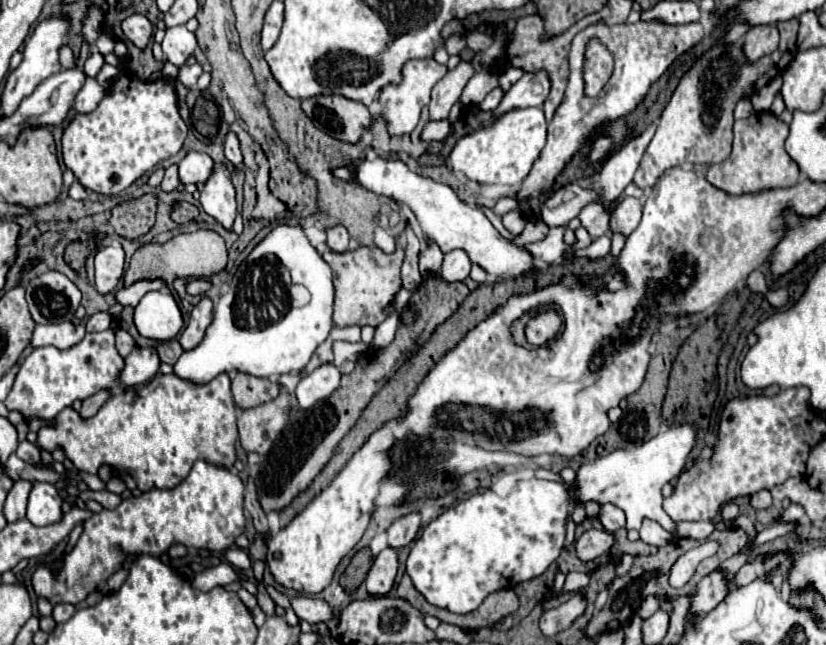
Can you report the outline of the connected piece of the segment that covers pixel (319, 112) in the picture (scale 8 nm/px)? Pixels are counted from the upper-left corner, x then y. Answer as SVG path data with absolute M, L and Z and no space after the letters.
M315 96L303 100L301 106L319 130L341 142L357 144L371 128L369 110L343 96Z

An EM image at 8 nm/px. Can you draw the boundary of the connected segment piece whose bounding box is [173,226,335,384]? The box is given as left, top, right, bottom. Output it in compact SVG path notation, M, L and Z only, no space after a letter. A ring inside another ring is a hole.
M277 226L239 266L229 284L229 292L223 294L215 306L213 324L203 342L195 350L183 352L173 370L179 378L197 384L205 384L229 370L261 378L297 372L309 364L313 352L327 340L333 328L334 297L331 268L307 242L303 230L299 226ZM275 262L289 270L293 284L303 284L311 292L307 306L283 308L283 304L275 304L275 280L269 278L269 270L275 270Z

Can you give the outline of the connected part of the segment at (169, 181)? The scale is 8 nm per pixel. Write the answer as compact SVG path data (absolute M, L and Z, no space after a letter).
M171 164L167 170L165 170L165 178L161 182L161 188L165 192L169 190L175 190L179 186L179 174L177 174L177 164Z

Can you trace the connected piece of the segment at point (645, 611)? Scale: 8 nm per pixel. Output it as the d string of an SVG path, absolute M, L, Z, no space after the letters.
M647 596L640 602L637 614L645 620L652 616L660 608L659 598L656 596Z

